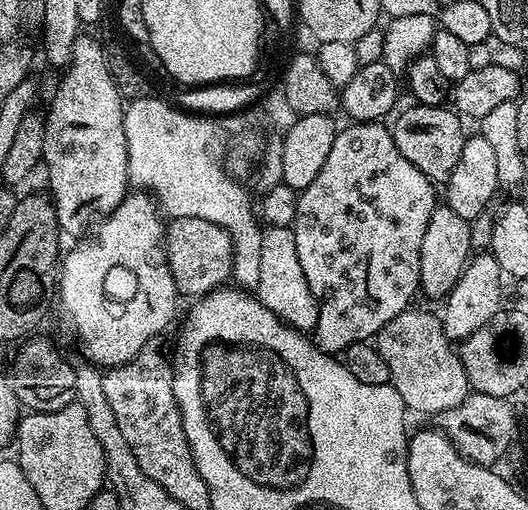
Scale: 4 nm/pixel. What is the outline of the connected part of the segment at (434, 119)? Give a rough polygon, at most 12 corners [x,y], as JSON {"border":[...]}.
{"border":[[412,105],[390,127],[406,161],[447,183],[465,120],[444,105]]}

